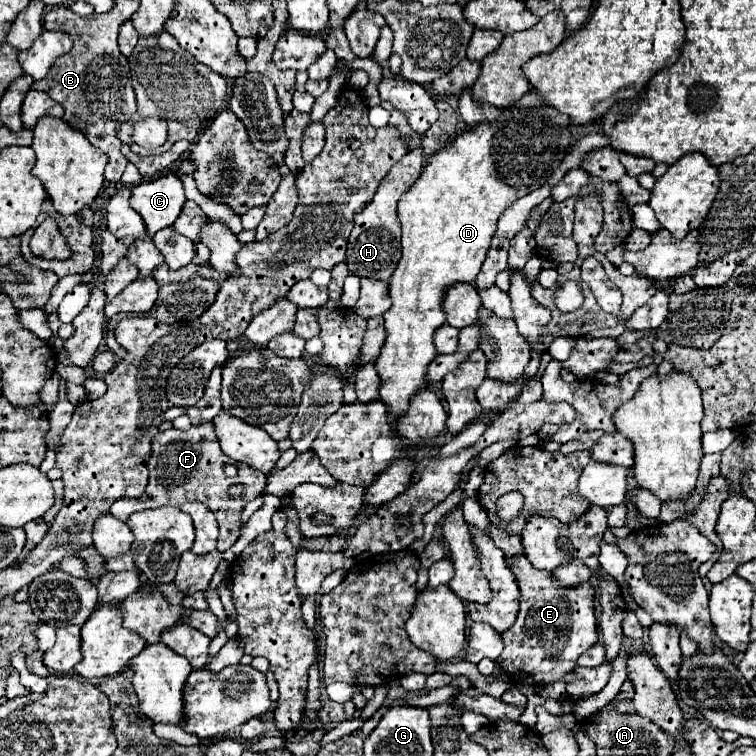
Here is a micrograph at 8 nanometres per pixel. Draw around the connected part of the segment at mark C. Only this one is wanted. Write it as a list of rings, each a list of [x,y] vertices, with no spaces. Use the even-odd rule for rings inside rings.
[[[170,173],[132,187],[130,207],[142,215],[148,233],[154,235],[160,229],[174,225],[184,201],[186,195],[182,181],[178,179],[178,175]]]

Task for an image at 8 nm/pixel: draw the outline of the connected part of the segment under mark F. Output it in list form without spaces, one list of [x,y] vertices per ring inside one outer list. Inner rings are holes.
[[[204,421],[200,425],[192,425],[188,431],[178,431],[178,429],[168,429],[158,433],[152,439],[152,457],[148,461],[148,469],[150,469],[150,483],[146,487],[146,493],[138,499],[120,499],[110,507],[110,513],[120,519],[120,521],[128,521],[128,517],[136,511],[144,511],[144,509],[154,509],[154,507],[162,507],[162,505],[174,505],[180,507],[186,501],[200,501],[204,503],[218,519],[218,525],[222,527],[222,535],[218,537],[218,551],[228,551],[238,535],[240,535],[240,513],[244,509],[244,505],[252,499],[256,499],[258,495],[262,495],[264,487],[266,487],[266,475],[254,471],[252,467],[240,463],[236,465],[236,461],[232,461],[228,455],[222,453],[220,449],[220,439],[216,437],[214,425],[212,421]],[[234,465],[236,467],[236,475],[228,477],[224,467]],[[232,485],[242,485],[244,493],[240,499],[232,499],[228,495],[228,489]]]

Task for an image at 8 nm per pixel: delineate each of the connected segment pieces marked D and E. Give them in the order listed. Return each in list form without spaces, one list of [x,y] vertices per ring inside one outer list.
[[[532,89],[516,101],[516,105],[504,109],[496,121],[484,121],[484,125],[476,125],[476,129],[470,127],[460,133],[452,145],[434,153],[424,167],[422,177],[400,197],[398,217],[402,223],[402,259],[390,277],[392,307],[384,313],[388,337],[374,363],[382,379],[380,401],[384,401],[394,419],[408,409],[410,397],[426,387],[426,367],[438,355],[432,335],[446,323],[446,313],[442,309],[444,291],[452,283],[472,283],[476,279],[486,259],[490,239],[496,233],[500,215],[516,199],[532,193],[532,189],[538,189],[548,181],[548,177],[552,177],[552,169],[560,165],[560,157],[570,149],[570,127],[570,117],[548,105],[536,89]]]
[[[522,553],[520,557],[506,559],[506,565],[518,581],[520,611],[516,623],[502,635],[506,651],[500,667],[508,675],[524,679],[528,685],[560,681],[564,673],[570,673],[576,667],[576,659],[598,641],[594,587],[586,581],[584,585],[576,585],[576,589],[564,589],[562,585],[556,585],[554,573],[540,573],[538,569],[532,569]]]

